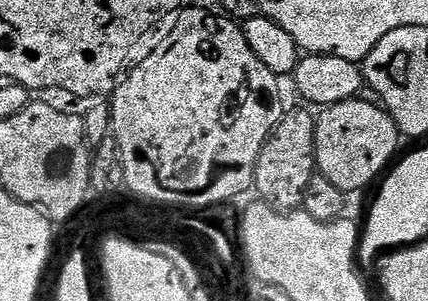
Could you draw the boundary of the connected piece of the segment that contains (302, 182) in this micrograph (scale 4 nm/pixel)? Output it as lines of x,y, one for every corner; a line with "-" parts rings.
310,110
291,111
284,114
267,144
261,149
261,157
255,170
254,190
259,190
258,198
262,202
281,211
296,210
309,189
309,181
317,174
315,166
315,121
316,116

